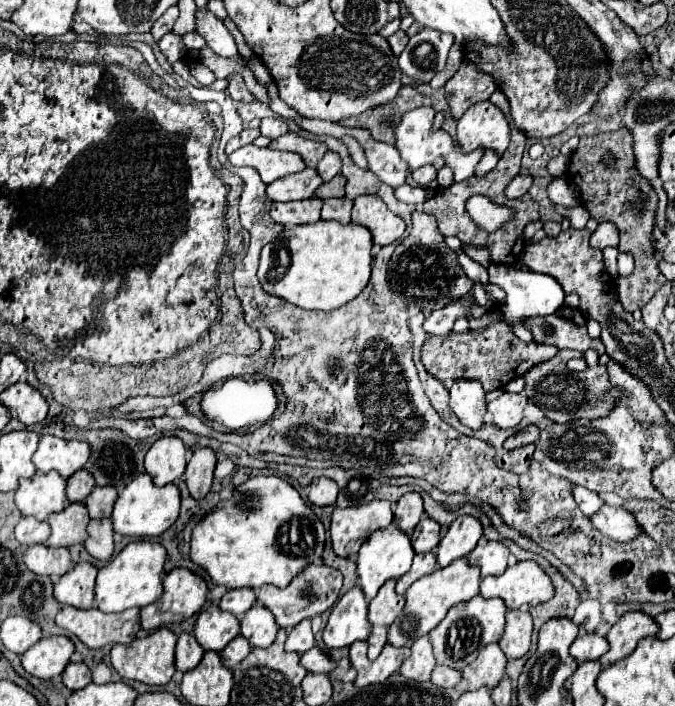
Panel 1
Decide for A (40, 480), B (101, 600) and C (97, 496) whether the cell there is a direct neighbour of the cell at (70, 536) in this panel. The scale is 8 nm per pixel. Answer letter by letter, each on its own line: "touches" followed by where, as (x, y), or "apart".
A: touches (57, 511)
B: apart
C: touches (87, 510)

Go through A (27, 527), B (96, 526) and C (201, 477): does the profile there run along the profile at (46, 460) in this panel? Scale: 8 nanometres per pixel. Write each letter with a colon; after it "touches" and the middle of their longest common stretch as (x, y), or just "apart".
A: apart
B: apart
C: apart

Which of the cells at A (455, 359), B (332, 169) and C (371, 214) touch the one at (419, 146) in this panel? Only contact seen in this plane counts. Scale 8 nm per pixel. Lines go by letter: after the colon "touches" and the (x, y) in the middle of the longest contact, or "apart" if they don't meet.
A: apart
B: apart
C: apart

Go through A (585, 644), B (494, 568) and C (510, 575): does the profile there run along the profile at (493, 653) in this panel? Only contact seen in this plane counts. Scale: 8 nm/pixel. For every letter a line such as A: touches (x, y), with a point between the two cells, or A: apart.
A: apart
B: apart
C: apart

